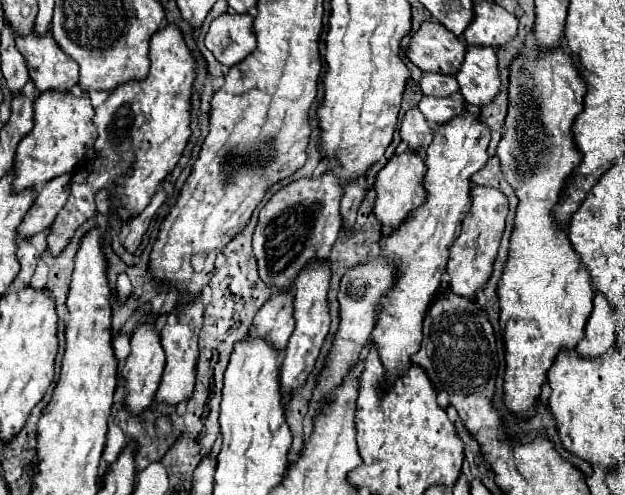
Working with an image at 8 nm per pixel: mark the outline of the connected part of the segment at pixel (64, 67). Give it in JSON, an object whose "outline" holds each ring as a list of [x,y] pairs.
{"outline":[[[32,32],[30,36],[16,38],[16,48],[28,64],[28,74],[38,94],[46,90],[66,94],[78,84],[76,62],[60,50],[50,32],[46,36],[36,36]]]}

